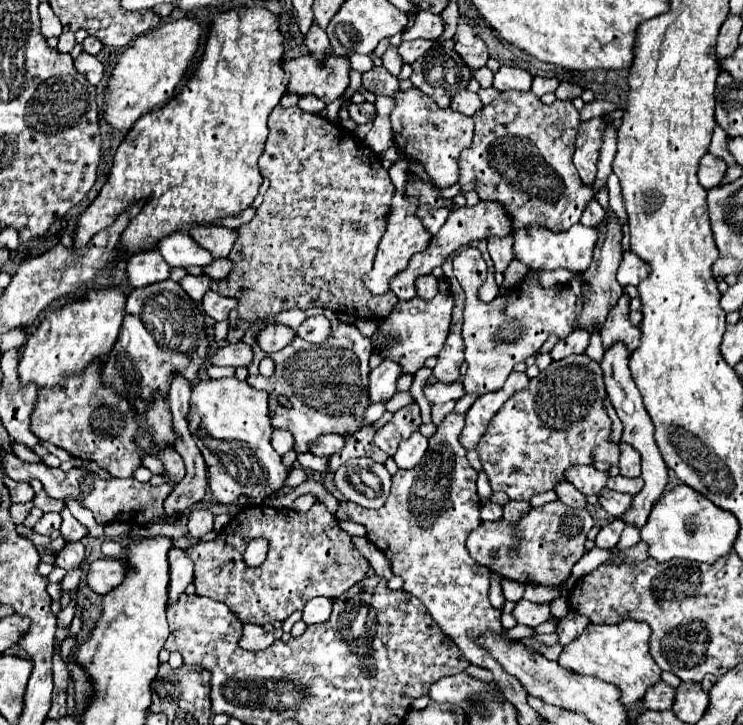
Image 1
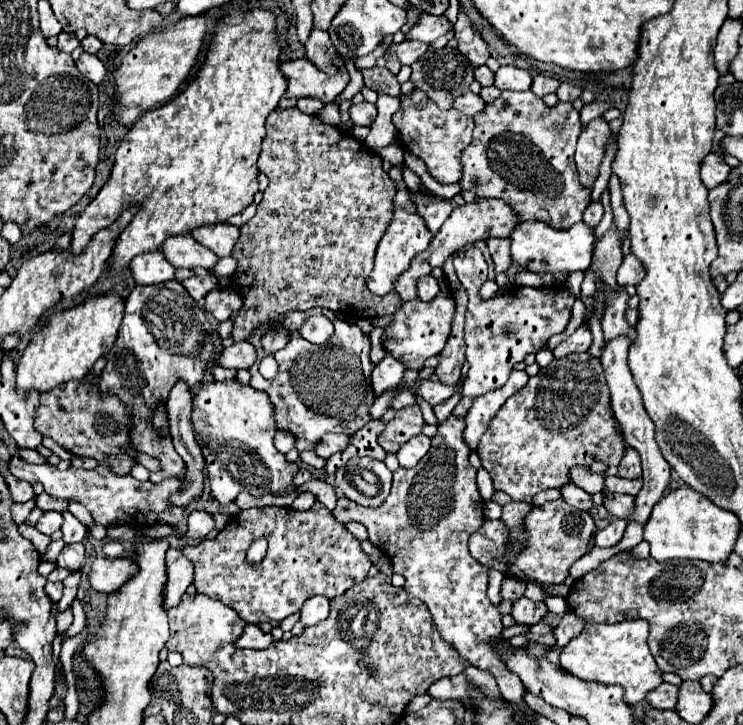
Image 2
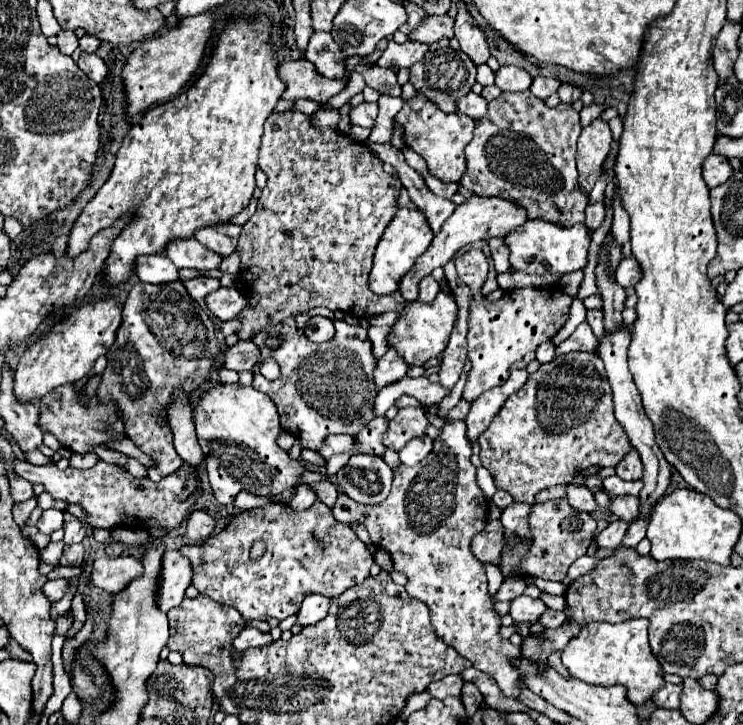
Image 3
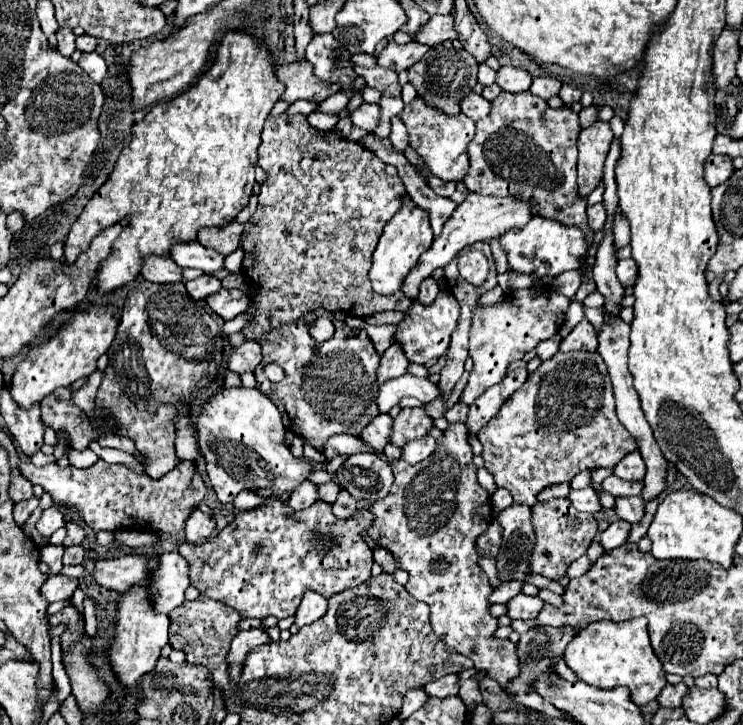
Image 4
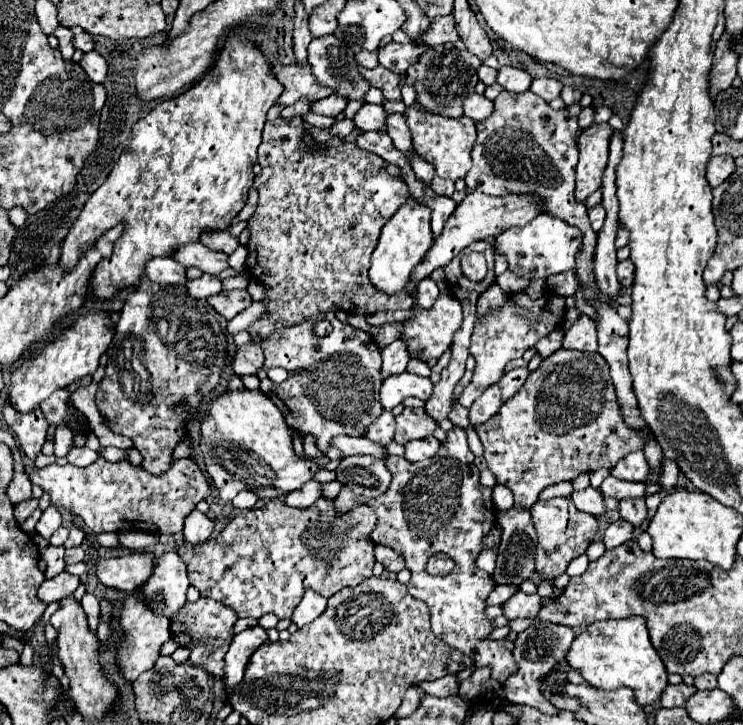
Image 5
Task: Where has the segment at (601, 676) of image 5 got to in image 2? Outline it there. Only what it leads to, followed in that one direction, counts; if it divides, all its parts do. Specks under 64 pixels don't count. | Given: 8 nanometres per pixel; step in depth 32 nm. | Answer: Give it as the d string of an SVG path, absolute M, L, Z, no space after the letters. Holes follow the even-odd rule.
M624 620L618 624L586 624L584 632L562 648L560 666L584 680L598 680L604 684L618 684L624 688L624 700L634 706L646 698L650 690L662 684L658 670L648 650L648 622Z

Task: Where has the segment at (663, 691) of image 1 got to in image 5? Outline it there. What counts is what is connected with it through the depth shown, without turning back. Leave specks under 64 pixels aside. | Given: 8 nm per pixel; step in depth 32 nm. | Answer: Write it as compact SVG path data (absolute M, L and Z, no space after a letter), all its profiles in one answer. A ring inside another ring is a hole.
M668 684L660 696L660 702L664 708L676 708L676 706L684 706L684 702L688 700L688 696L692 696L696 692L694 686L688 686L688 684L678 684L678 686L672 686Z

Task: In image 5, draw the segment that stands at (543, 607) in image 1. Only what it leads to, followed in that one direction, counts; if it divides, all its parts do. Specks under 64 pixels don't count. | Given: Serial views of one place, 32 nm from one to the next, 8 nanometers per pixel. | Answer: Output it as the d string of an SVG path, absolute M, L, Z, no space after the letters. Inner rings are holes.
M518 590L508 602L504 602L504 616L508 620L514 620L514 618L536 618L540 608L542 608L542 598L538 594L528 596L522 590Z

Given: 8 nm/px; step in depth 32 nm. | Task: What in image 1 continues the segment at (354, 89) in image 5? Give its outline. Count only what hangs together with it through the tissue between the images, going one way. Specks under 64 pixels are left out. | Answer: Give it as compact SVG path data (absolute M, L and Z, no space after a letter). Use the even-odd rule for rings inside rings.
M312 22L310 30L306 34L306 46L308 46L308 50L310 50L310 54L314 58L320 58L320 56L324 56L324 54L330 52L328 36L326 36L326 32L316 22Z

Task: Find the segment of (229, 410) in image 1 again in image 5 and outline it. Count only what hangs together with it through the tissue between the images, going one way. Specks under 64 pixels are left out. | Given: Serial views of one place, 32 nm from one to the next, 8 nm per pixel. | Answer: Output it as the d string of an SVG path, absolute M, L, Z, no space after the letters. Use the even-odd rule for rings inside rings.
M228 390L212 400L208 416L200 420L200 448L208 476L224 502L230 502L244 488L262 500L280 498L300 490L318 470L314 460L294 454L292 430L288 430L282 412L260 390Z

